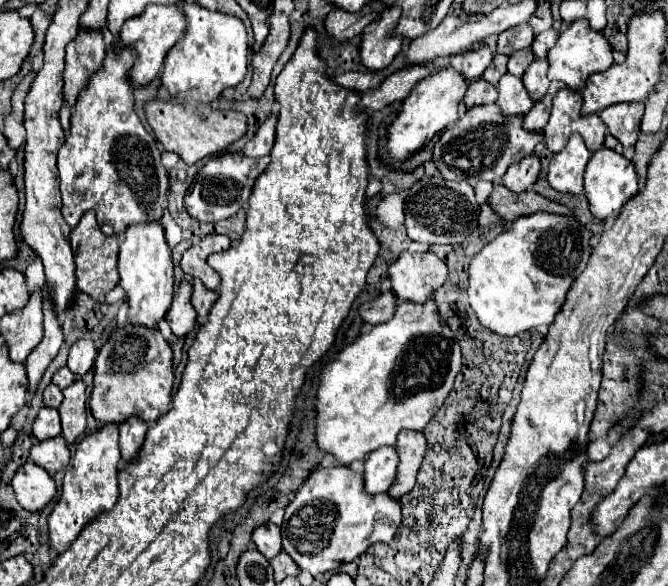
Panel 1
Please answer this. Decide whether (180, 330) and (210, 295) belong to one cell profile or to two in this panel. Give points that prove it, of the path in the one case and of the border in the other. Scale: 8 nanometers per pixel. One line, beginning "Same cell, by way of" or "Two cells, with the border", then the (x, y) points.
Two cells, with the border (192, 282), (193, 293), (191, 296), (191, 304), (193, 305), (194, 311), (196, 312), (198, 322)

